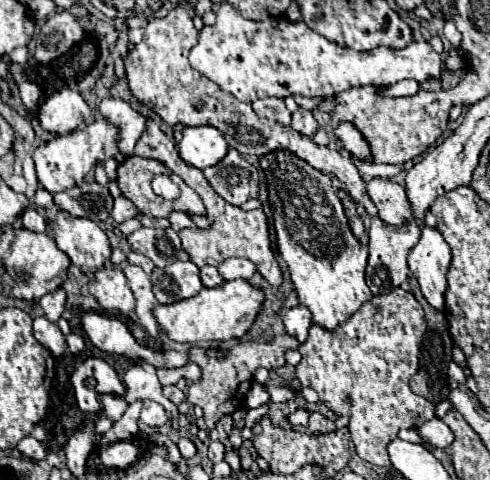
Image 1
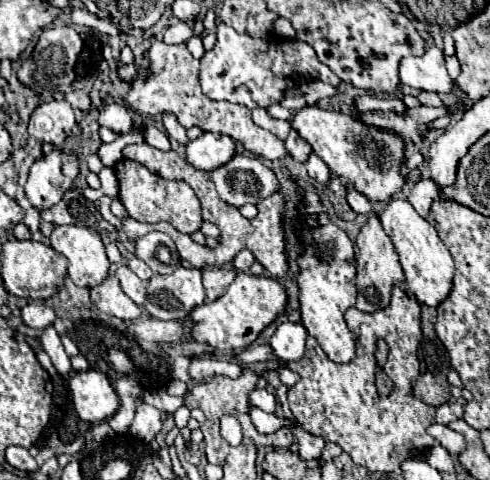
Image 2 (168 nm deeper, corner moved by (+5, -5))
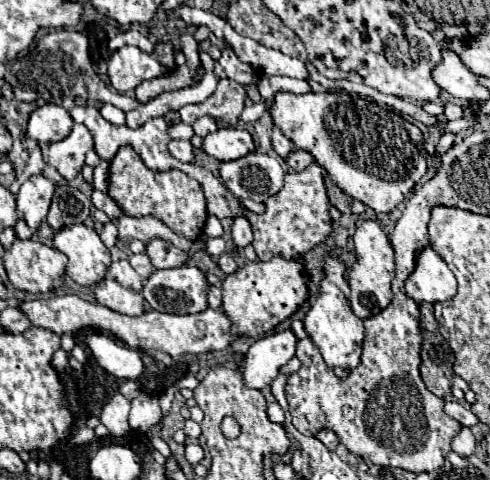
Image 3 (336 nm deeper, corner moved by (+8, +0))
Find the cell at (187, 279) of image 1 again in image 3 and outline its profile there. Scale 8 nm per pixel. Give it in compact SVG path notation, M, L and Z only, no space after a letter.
M184 265L178 269L162 269L162 271L154 271L146 281L144 281L144 289L142 295L148 301L148 305L154 311L160 313L180 313L180 315L188 315L188 313L200 313L208 307L206 295L208 295L210 283L206 279L206 273L194 265Z

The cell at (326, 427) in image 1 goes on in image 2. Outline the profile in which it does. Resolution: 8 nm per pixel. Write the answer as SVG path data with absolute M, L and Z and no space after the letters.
M295 426L293 428L293 434L299 442L299 456L309 460L309 458L319 458L321 456L321 450L325 448L325 440L323 436L315 436L315 434L309 434L305 432L301 426Z

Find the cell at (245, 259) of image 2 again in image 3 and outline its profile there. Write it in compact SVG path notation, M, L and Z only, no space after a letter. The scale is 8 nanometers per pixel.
M244 215L234 217L234 223L232 223L232 239L234 239L234 245L238 249L244 249L246 245L252 243L252 227L250 227L250 223L248 223L248 219Z

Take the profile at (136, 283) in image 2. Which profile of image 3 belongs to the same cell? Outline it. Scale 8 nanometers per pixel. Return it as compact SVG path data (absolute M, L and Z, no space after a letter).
M114 261L108 271L110 271L110 277L114 277L122 287L142 291L142 277L132 269L128 261Z

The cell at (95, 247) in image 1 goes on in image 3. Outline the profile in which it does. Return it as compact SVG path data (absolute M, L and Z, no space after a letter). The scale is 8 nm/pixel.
M86 225L62 227L54 233L54 247L68 257L66 275L78 285L96 285L106 277L110 251L98 233Z

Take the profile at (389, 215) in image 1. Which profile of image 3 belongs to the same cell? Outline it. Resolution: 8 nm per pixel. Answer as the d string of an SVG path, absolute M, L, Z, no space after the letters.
M432 247L418 255L416 269L406 281L406 295L416 303L438 303L456 295L456 277Z

